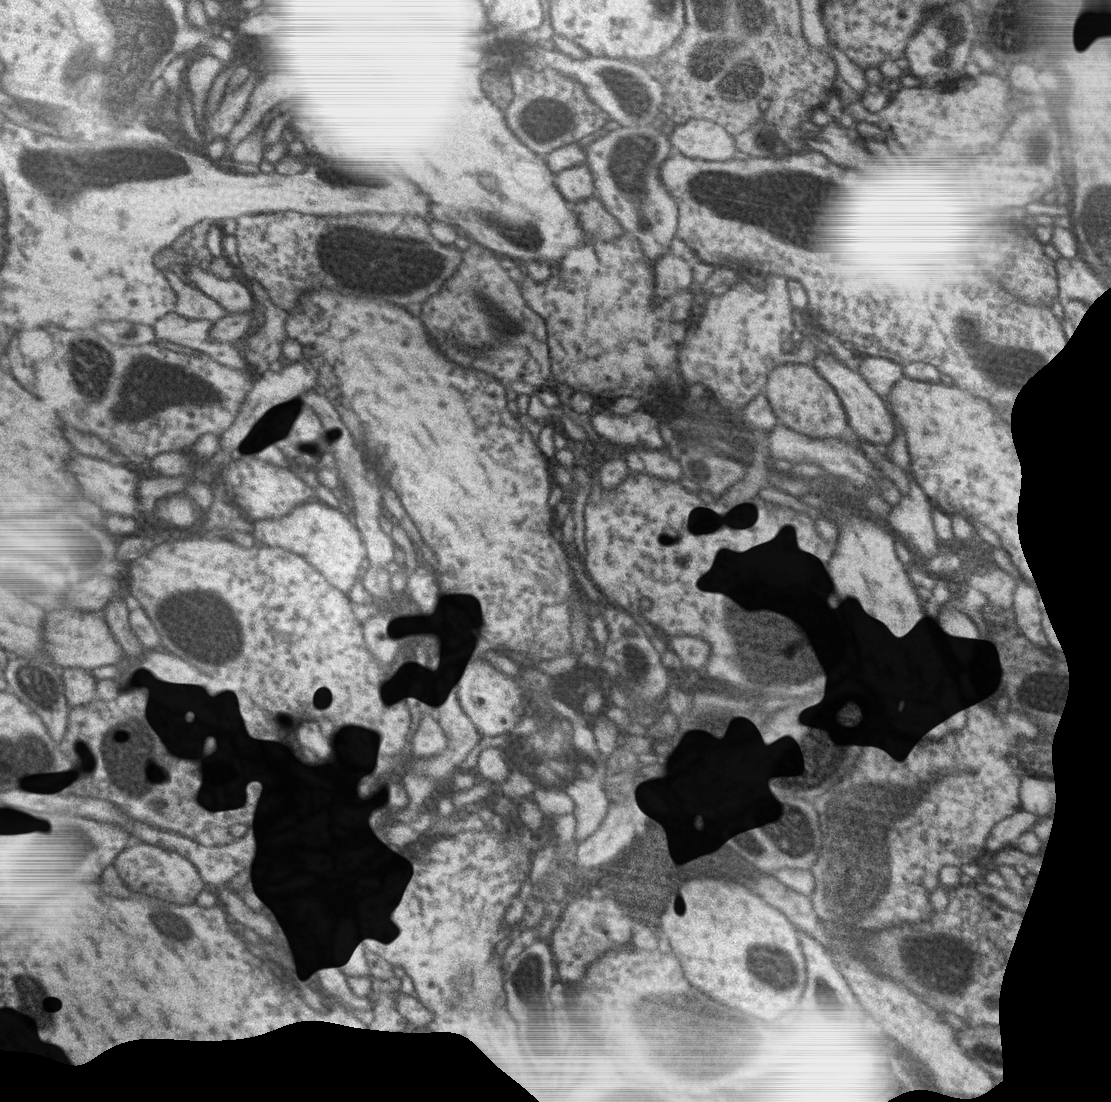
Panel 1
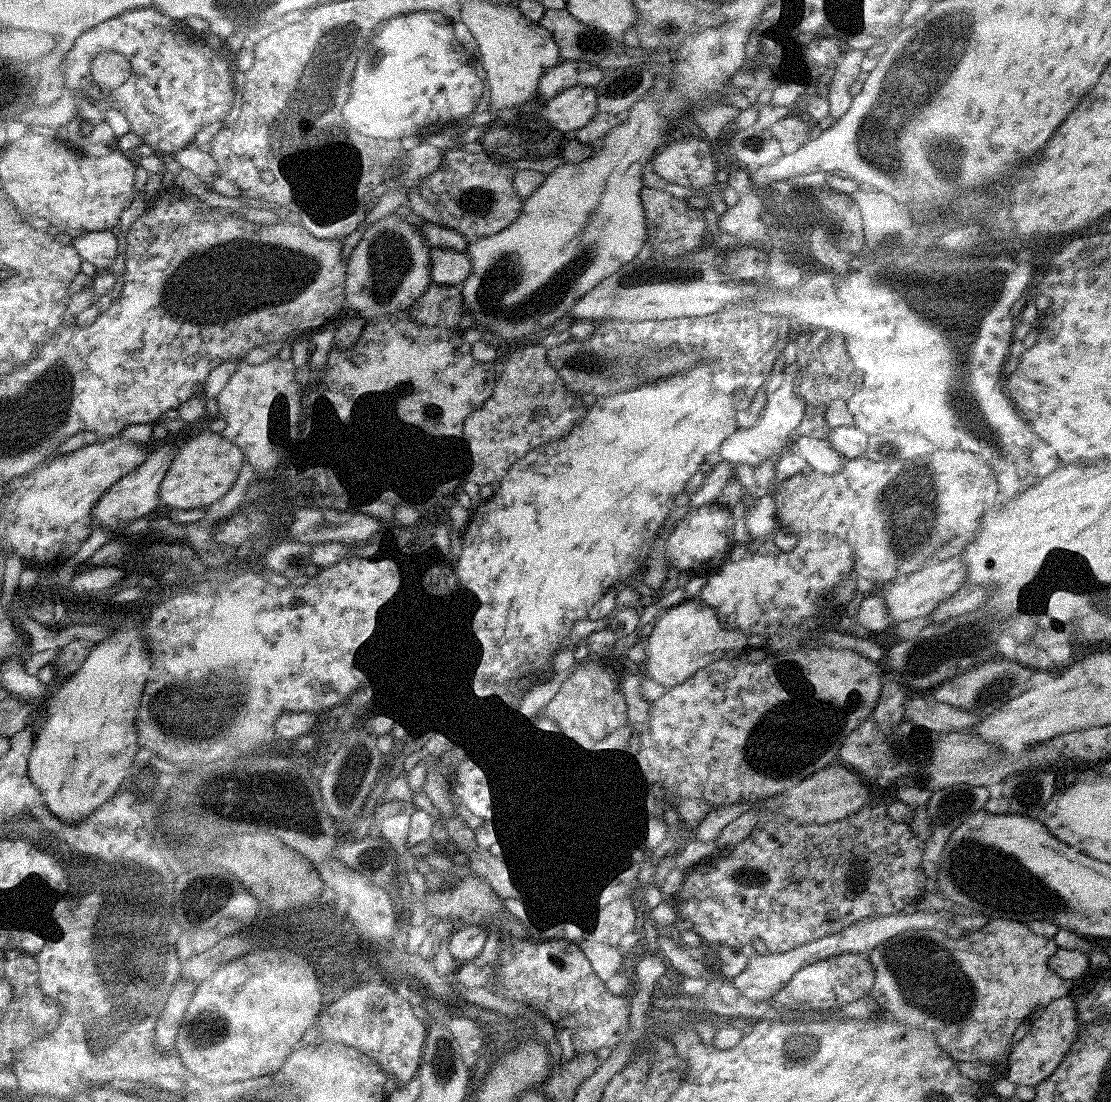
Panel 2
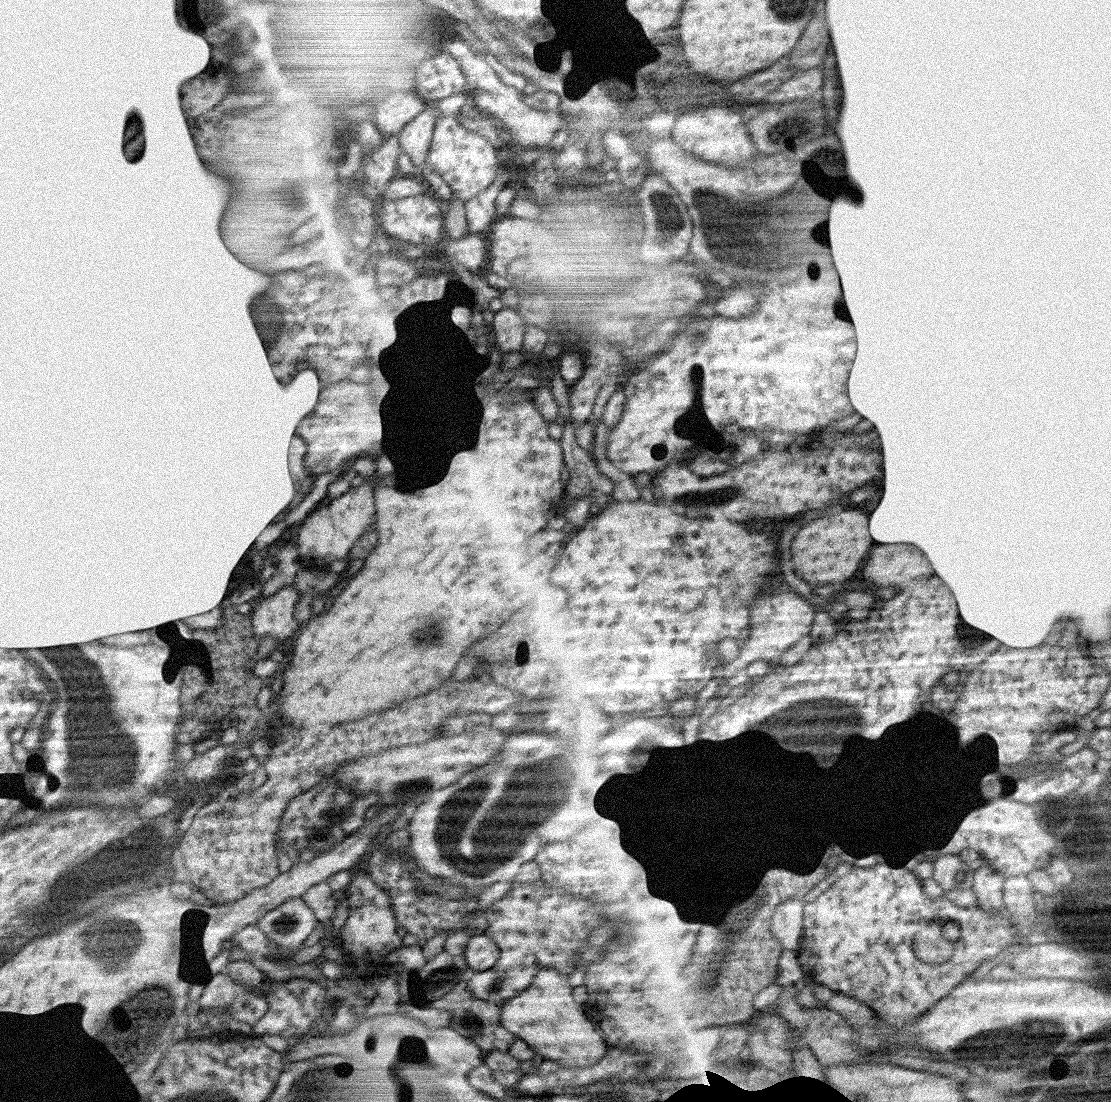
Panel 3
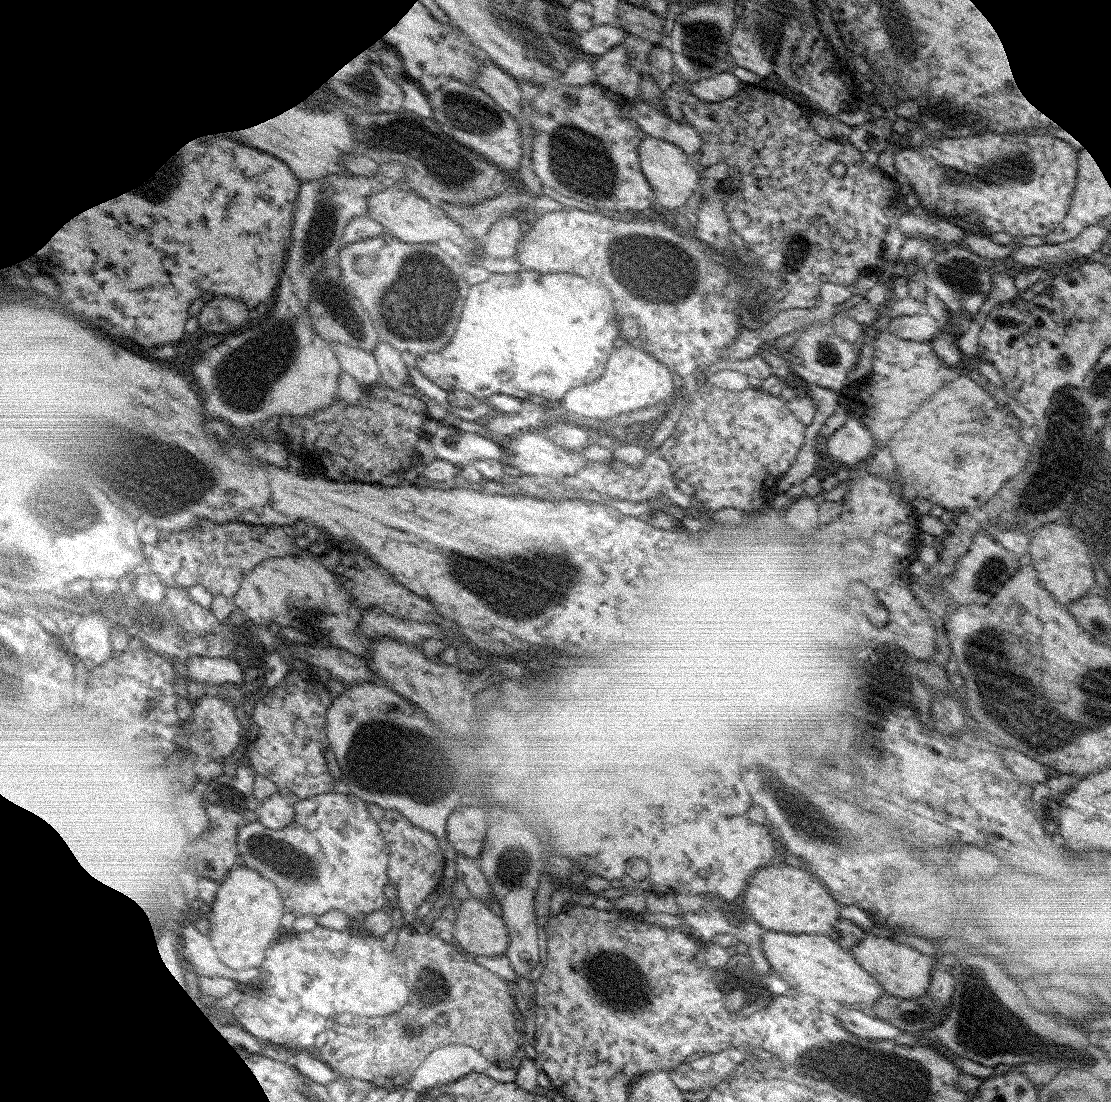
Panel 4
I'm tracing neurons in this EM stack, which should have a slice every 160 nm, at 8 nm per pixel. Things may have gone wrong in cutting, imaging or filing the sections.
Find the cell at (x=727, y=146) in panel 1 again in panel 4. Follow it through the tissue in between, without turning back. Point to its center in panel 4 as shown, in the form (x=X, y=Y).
(x=478, y=930)

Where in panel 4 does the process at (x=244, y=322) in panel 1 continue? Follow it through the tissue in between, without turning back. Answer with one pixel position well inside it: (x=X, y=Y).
(x=392, y=365)

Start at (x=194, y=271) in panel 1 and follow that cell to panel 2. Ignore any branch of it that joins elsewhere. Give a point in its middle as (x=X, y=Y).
(x=784, y=412)

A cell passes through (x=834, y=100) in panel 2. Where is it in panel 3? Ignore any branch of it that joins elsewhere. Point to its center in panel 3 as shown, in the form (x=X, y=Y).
(x=219, y=991)

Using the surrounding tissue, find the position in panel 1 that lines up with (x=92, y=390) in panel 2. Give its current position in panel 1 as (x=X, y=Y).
(x=921, y=326)

